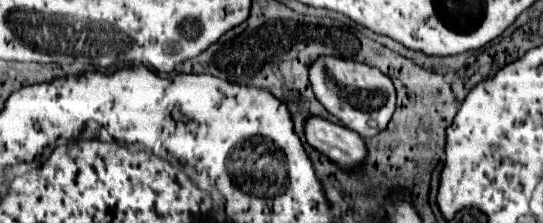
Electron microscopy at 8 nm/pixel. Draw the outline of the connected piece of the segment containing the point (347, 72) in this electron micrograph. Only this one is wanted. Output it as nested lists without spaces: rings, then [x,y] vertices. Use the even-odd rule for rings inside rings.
[[[318,56],[318,60],[310,66],[310,84],[318,102],[322,102],[322,106],[342,122],[342,126],[366,138],[384,130],[396,108],[396,90],[392,80],[378,68],[356,60]]]

